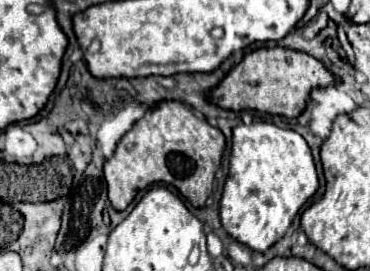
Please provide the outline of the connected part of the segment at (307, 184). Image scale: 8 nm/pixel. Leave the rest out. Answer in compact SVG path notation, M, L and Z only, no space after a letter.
M256 122L250 126L240 124L234 128L230 172L228 172L224 192L222 192L222 202L220 202L222 226L240 244L248 246L250 250L264 252L286 234L298 210L316 194L318 188L320 188L320 180L318 180L310 146L298 132L288 128L278 128L276 124L270 124L270 122Z

